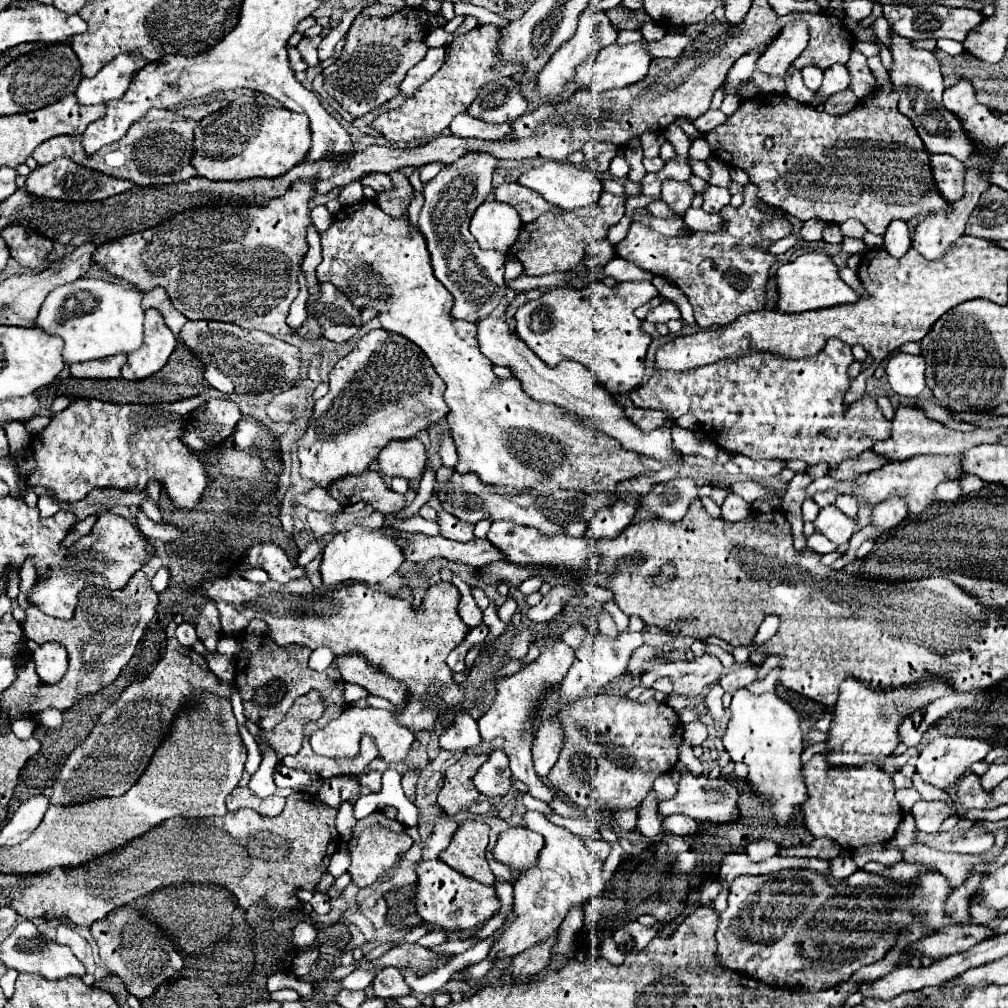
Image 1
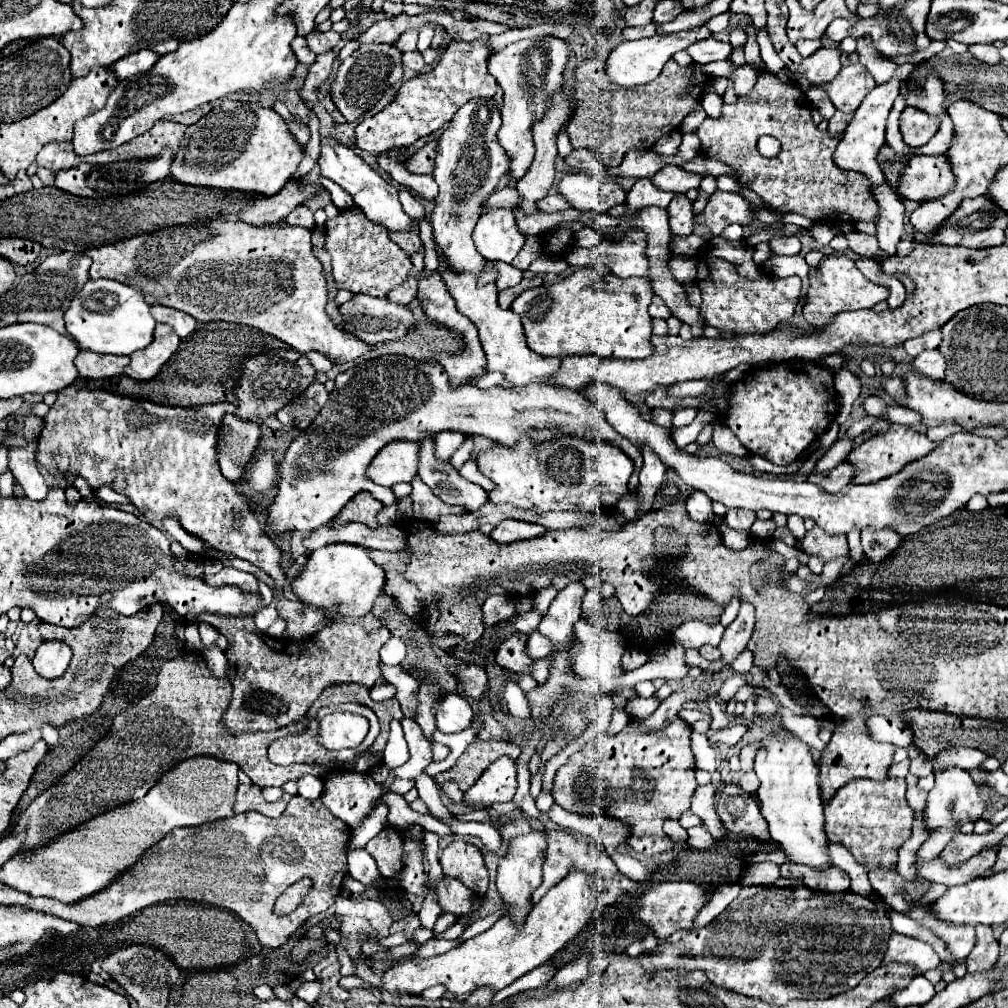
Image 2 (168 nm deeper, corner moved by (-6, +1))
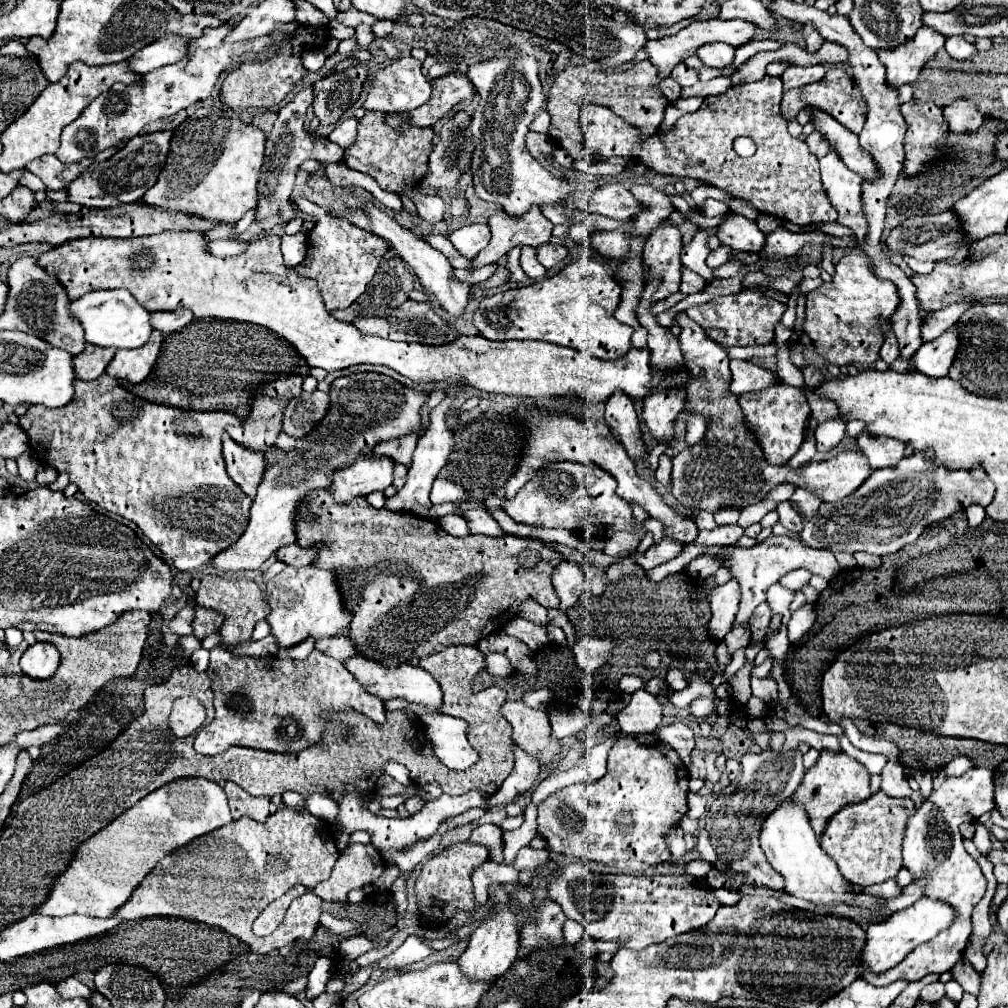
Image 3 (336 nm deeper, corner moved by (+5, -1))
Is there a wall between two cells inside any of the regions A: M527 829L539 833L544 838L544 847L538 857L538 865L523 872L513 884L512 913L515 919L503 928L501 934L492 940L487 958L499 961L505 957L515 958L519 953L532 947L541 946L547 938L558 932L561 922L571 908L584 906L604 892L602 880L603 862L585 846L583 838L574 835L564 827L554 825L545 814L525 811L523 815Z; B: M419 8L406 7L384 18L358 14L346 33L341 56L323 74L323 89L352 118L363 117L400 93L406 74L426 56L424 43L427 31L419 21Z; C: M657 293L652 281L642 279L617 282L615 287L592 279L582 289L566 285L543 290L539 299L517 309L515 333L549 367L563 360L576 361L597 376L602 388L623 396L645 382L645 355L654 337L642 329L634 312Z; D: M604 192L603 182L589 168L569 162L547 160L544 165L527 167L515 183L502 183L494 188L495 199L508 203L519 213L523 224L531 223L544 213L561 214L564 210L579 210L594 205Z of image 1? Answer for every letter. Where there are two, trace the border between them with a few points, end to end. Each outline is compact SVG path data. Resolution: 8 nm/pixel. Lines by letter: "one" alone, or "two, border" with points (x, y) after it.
A: one
B: one
C: one
D: two, border (518, 181), (540, 194), (563, 210)

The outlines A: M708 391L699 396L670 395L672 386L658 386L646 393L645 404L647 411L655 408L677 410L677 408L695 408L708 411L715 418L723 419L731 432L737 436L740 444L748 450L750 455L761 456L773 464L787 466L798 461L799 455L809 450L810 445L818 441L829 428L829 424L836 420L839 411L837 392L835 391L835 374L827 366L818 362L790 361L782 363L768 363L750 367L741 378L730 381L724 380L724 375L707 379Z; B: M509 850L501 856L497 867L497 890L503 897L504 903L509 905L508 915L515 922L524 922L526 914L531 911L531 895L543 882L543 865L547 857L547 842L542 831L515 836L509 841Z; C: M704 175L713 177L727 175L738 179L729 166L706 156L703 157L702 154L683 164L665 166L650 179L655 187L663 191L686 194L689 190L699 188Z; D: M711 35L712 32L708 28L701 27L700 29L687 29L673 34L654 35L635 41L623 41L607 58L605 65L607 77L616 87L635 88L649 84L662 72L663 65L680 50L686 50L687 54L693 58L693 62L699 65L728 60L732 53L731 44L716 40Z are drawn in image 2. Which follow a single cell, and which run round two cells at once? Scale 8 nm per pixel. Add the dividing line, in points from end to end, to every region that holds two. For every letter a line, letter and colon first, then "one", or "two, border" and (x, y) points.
A: one
B: one
C: two, border (678, 167), (698, 173), (701, 176)
D: two, border (710, 37), (697, 39), (690, 43), (686, 49)

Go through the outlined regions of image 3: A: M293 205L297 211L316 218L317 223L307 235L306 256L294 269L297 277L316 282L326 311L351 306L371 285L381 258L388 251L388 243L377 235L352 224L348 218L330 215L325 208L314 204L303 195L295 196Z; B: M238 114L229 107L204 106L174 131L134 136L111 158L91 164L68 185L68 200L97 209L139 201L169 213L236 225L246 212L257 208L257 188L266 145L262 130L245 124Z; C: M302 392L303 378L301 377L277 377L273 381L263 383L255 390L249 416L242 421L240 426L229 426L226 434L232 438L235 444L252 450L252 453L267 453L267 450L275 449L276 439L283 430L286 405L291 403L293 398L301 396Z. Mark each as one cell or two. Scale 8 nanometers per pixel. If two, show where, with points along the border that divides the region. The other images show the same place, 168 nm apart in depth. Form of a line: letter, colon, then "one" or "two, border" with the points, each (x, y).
A: one
B: two, border (174, 131), (163, 167), (157, 174), (155, 181), (139, 200)
C: one

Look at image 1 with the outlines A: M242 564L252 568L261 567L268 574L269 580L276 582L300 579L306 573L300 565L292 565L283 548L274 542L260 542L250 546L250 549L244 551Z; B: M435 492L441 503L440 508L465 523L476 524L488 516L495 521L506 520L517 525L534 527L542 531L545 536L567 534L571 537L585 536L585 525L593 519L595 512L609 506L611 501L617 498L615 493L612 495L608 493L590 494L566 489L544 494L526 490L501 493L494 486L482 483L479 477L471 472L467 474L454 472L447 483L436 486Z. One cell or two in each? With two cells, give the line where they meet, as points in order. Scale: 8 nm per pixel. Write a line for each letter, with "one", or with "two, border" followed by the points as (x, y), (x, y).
A: one
B: one

